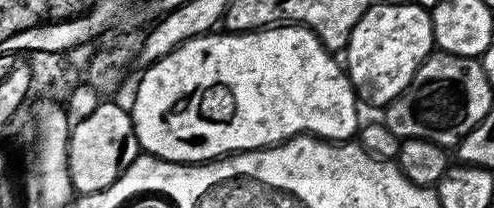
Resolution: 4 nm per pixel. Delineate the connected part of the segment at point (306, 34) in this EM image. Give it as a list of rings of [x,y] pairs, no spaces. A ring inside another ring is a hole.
[[[274,25],[259,29],[259,69],[257,69],[257,75],[247,73],[251,69],[247,69],[247,61],[243,57],[224,59],[223,56],[217,55],[215,45],[209,40],[209,37],[188,39],[185,43],[179,44],[174,51],[164,55],[162,59],[158,59],[156,63],[148,64],[150,69],[155,69],[155,73],[153,73],[155,75],[153,77],[153,99],[155,99],[155,103],[151,105],[151,97],[149,97],[149,101],[145,97],[145,101],[141,101],[141,105],[139,105],[141,111],[147,113],[147,117],[149,117],[149,111],[151,111],[149,107],[153,107],[155,117],[161,117],[163,113],[167,113],[165,119],[171,119],[169,117],[169,103],[181,103],[177,107],[177,111],[185,113],[185,115],[181,115],[181,119],[179,119],[179,115],[175,115],[177,119],[173,119],[173,123],[169,123],[169,129],[165,125],[165,131],[169,133],[169,141],[163,143],[163,149],[167,153],[165,159],[172,163],[197,163],[201,165],[206,161],[213,161],[224,156],[230,150],[229,138],[233,135],[233,122],[236,119],[243,118],[244,115],[244,146],[249,149],[260,149],[266,146],[270,140],[281,141],[286,137],[296,137],[302,132],[330,141],[347,141],[356,136],[359,131],[359,122],[357,123],[359,100],[354,92],[353,84],[349,82],[349,76],[343,70],[342,64],[338,60],[336,63],[325,52],[324,45],[316,38],[320,39],[310,28],[304,25]],[[300,87],[301,107],[297,104],[296,97],[293,96]],[[189,95],[193,97],[193,101],[181,101]],[[203,97],[205,97],[205,101],[209,101],[209,97],[211,97],[211,107],[217,109],[217,113],[221,113],[221,115],[211,117],[213,119],[211,123],[209,123],[209,117],[203,117],[203,113],[201,113],[209,105],[209,103],[203,103]],[[193,123],[195,125],[197,123],[211,125],[213,131],[197,131],[197,133],[193,131],[191,133],[189,125],[193,125]]]

